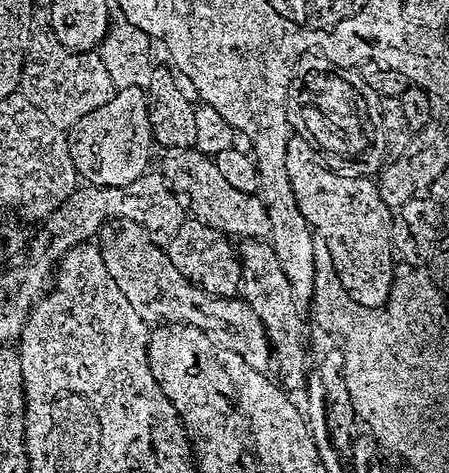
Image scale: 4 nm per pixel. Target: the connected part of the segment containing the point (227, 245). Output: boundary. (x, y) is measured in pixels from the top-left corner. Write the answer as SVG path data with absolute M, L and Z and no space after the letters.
M194 216L188 217L181 224L181 228L177 228L173 240L165 244L165 249L172 264L190 282L200 286L208 294L216 294L218 298L233 298L238 295L242 278L239 252L236 243L217 228Z

